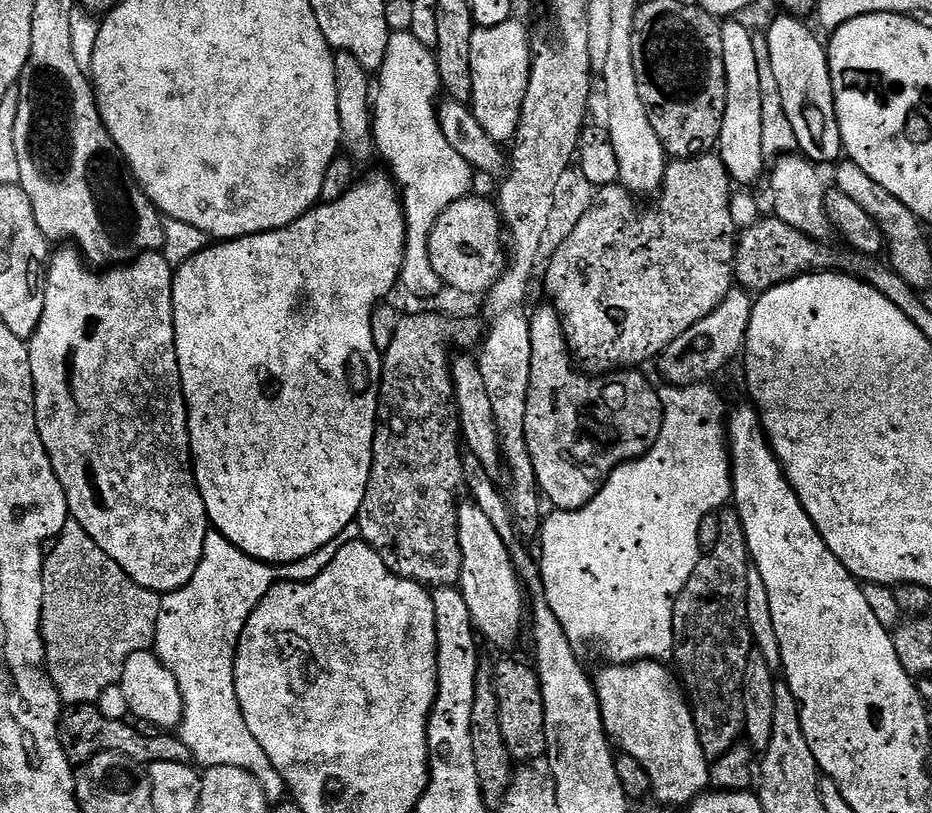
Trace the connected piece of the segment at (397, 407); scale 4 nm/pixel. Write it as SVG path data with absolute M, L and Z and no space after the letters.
M425 310L422 313L417 314L417 316L407 316L401 315L400 321L396 331L394 331L394 340L390 342L390 350L386 350L382 353L382 363L380 365L380 405L376 411L376 437L374 438L374 450L372 451L372 469L370 470L370 482L366 486L366 498L362 498L362 506L360 507L360 514L358 517L358 528L360 524L360 532L358 532L359 539L363 540L365 544L370 545L378 554L378 558L382 558L382 562L386 562L386 566L394 574L398 574L402 578L407 580L413 580L419 584L424 585L425 588L429 590L435 590L437 588L450 588L459 585L460 575L462 574L462 548L458 546L458 514L456 513L458 507L458 501L461 499L460 492L465 487L463 478L463 458L462 458L462 437L460 435L460 421L458 419L458 413L456 411L456 388L452 384L452 365L450 363L450 355L448 356L448 343L453 340L454 343L460 347L460 350L468 350L473 344L473 346L479 345L482 340L482 328L480 328L475 319L470 320L451 320L447 316L441 316L434 311Z

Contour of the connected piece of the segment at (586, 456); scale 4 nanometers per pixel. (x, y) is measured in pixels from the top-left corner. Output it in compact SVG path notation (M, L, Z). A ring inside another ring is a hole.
M555 307L540 308L531 313L530 326L530 390L526 402L526 446L534 462L537 489L543 499L552 503L553 509L574 512L586 507L602 490L610 474L618 466L629 464L639 456L646 455L662 434L664 404L660 392L652 389L652 384L640 370L621 370L603 379L589 378L574 367L574 357L564 341L564 327Z

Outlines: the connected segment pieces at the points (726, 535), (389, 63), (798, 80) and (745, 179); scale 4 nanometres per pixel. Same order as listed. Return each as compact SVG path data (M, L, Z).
M735 510L721 511L718 519L720 519L720 525L716 528L716 541L713 542L712 549L710 549L709 552L707 549L707 551L701 555L698 566L694 566L694 574L690 574L686 586L682 586L682 590L674 597L672 602L672 609L674 610L674 646L672 647L671 659L673 661L676 660L674 668L678 673L678 680L684 689L684 694L688 698L688 703L692 705L692 717L694 718L694 726L698 730L698 742L702 744L702 750L707 754L709 761L716 760L722 754L726 754L726 750L730 750L734 747L741 737L744 736L746 710L742 706L742 686L744 685L748 655L754 650L752 631L748 625L748 619L746 618L746 578L750 571L750 557L748 554L746 534L744 533L740 516Z
M412 31L393 32L386 48L386 58L378 73L378 87L374 92L372 139L378 156L388 163L387 171L395 180L400 190L400 201L404 203L406 250L399 283L404 285L406 290L410 290L415 297L425 302L433 300L442 287L438 274L434 274L434 266L430 266L430 236L434 230L434 224L438 222L438 218L442 218L442 210L446 210L446 206L458 202L463 196L473 191L473 167L443 137L437 112L441 96L442 89L435 51L422 46L422 42L414 38Z
M780 14L766 29L770 62L774 66L774 78L778 78L778 90L782 90L782 106L786 106L790 126L794 126L799 151L817 166L832 166L841 159L842 145L828 50L825 41L820 41L804 24L807 23L803 19Z
M736 18L729 19L721 27L724 61L726 62L726 114L722 118L722 130L718 155L726 166L728 175L740 186L752 186L760 175L765 175L766 157L762 150L762 106L758 86L758 62L754 58L753 33L747 32Z

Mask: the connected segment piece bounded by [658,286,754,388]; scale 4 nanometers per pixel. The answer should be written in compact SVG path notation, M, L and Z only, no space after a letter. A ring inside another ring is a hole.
M733 286L730 294L708 314L702 322L696 322L682 334L682 338L674 338L665 352L658 357L660 372L668 379L669 385L684 388L688 384L702 384L711 381L732 359L739 357L744 350L744 339L750 326L750 314L754 296L739 286Z

